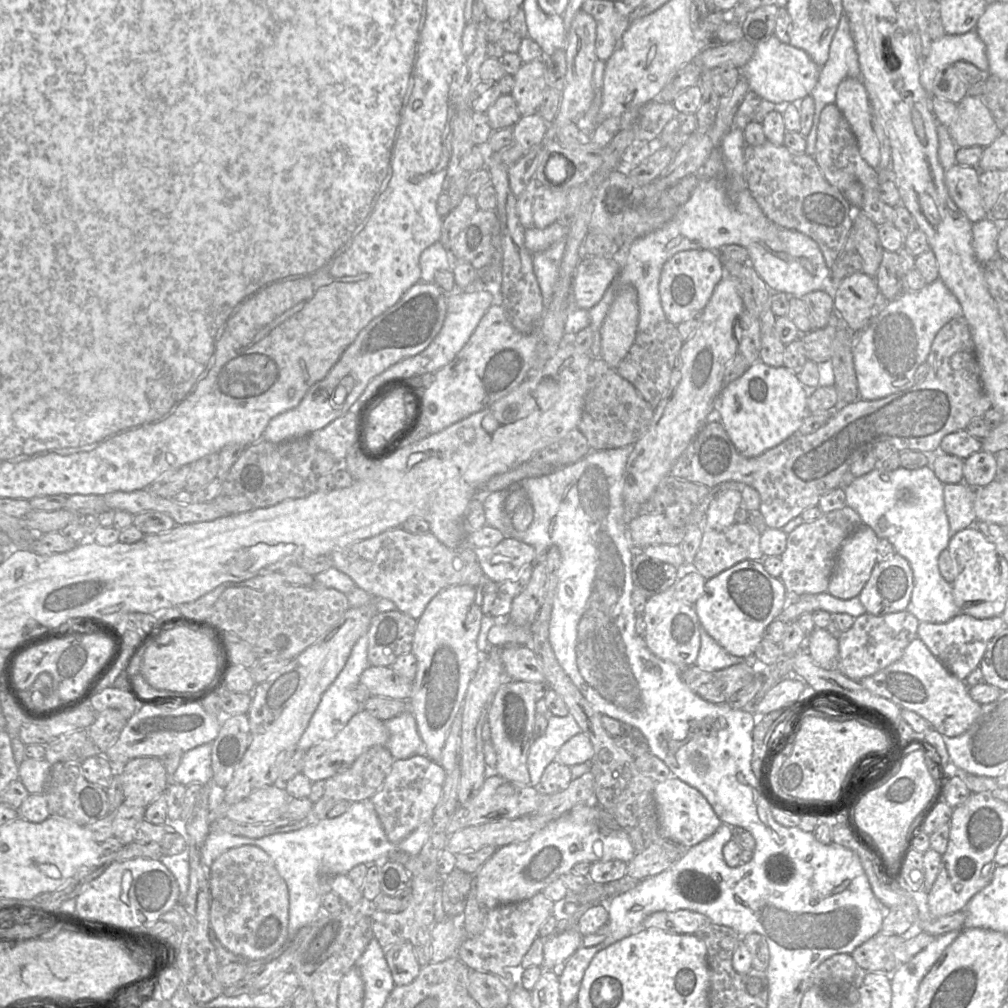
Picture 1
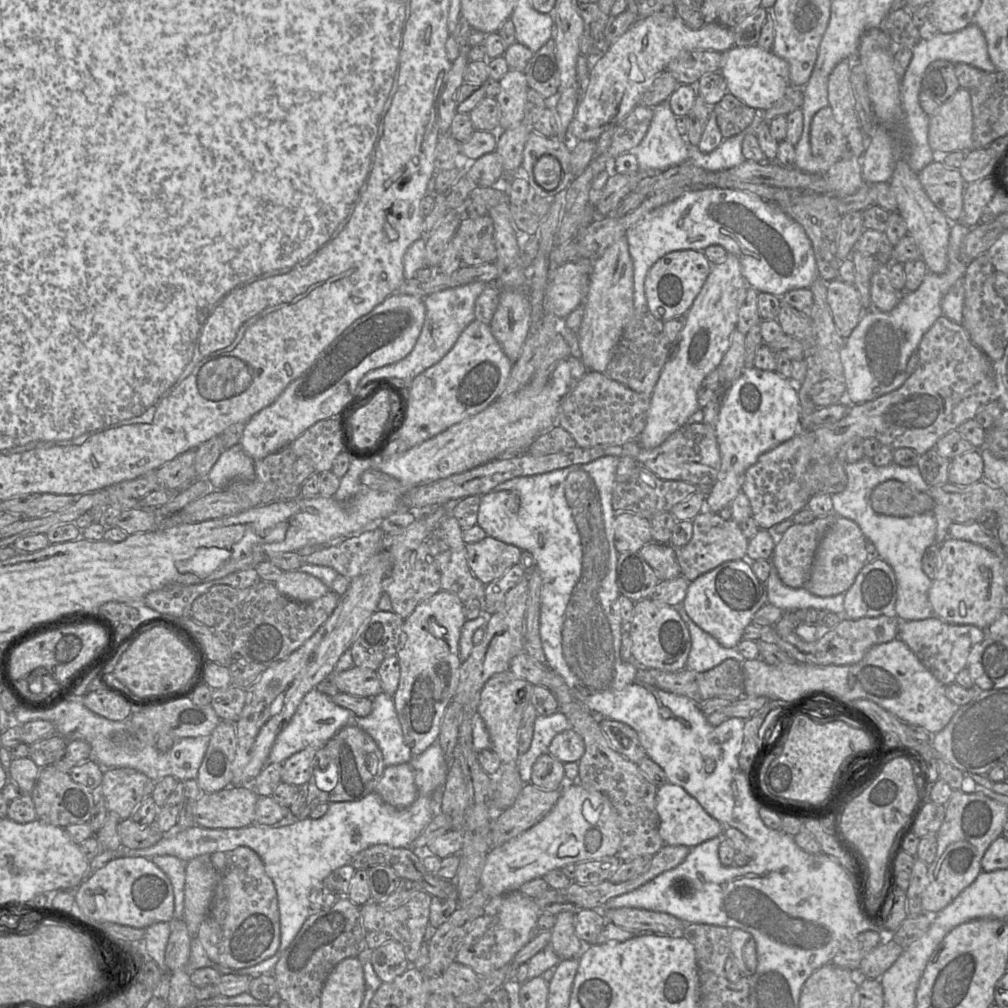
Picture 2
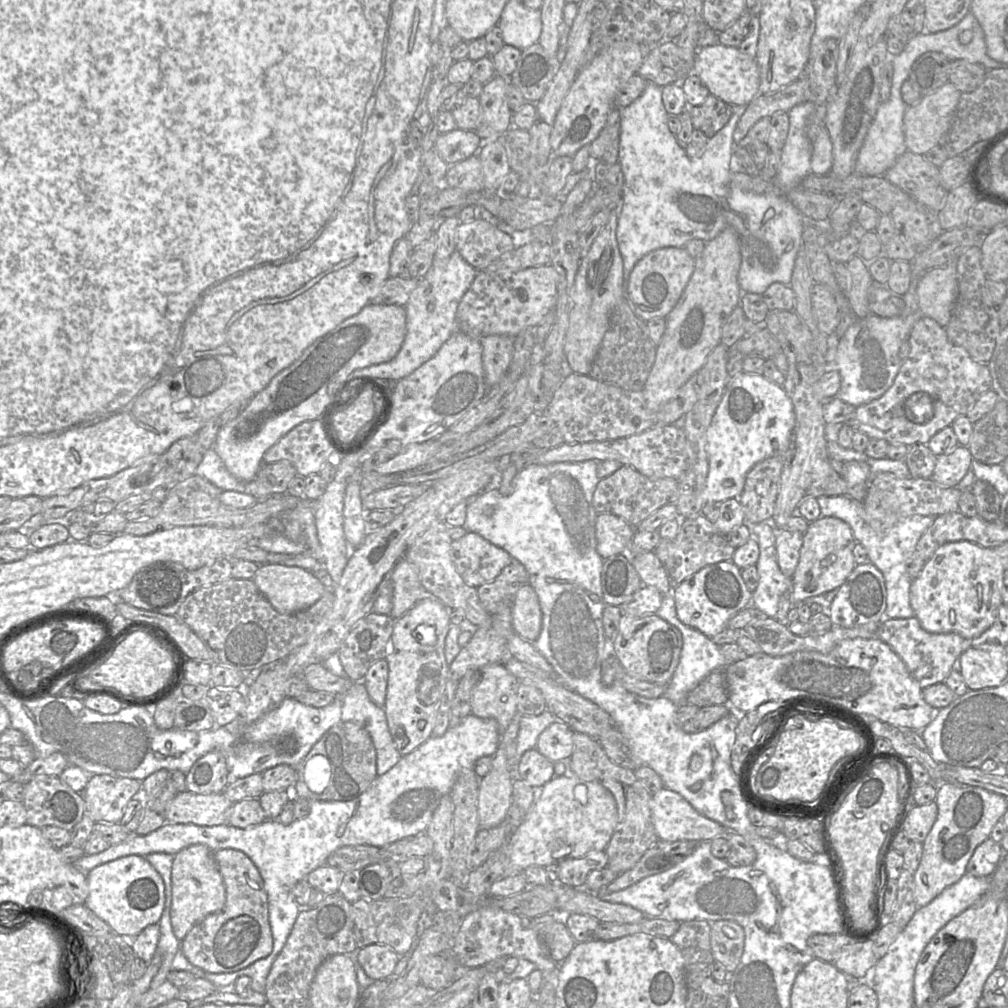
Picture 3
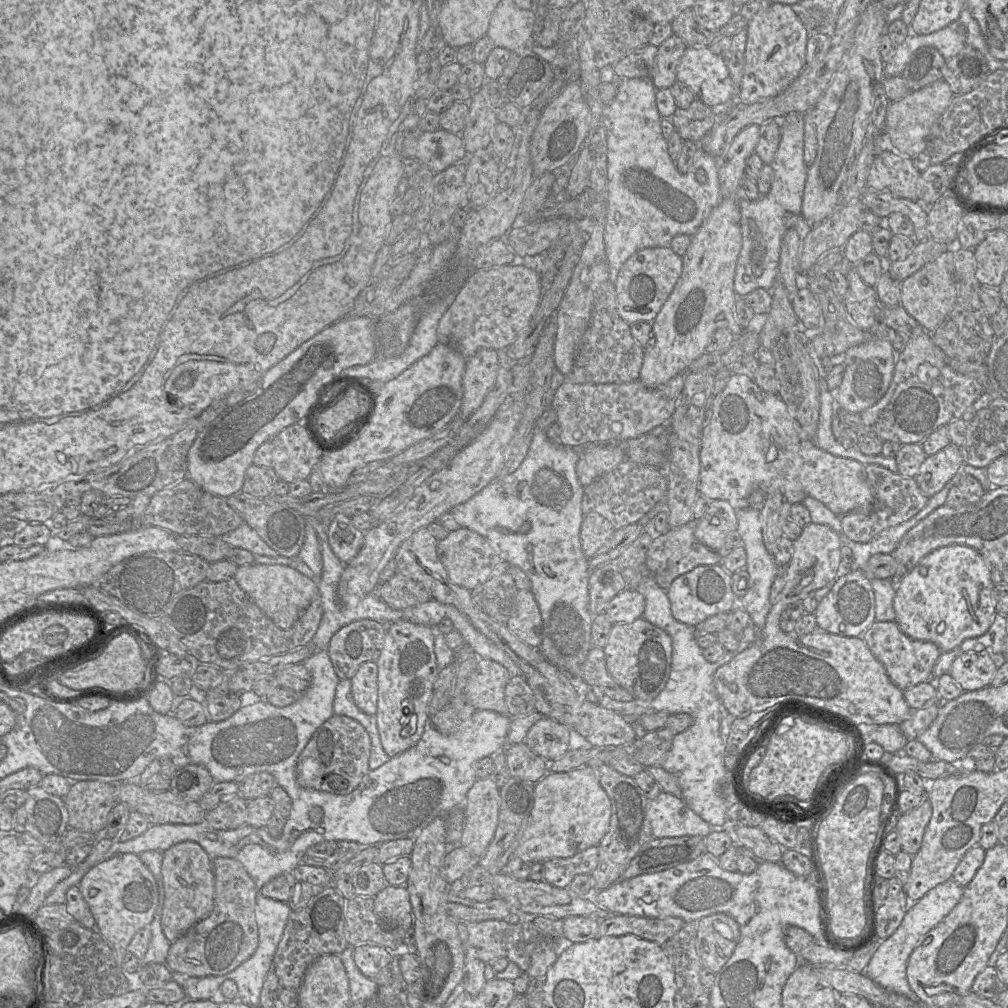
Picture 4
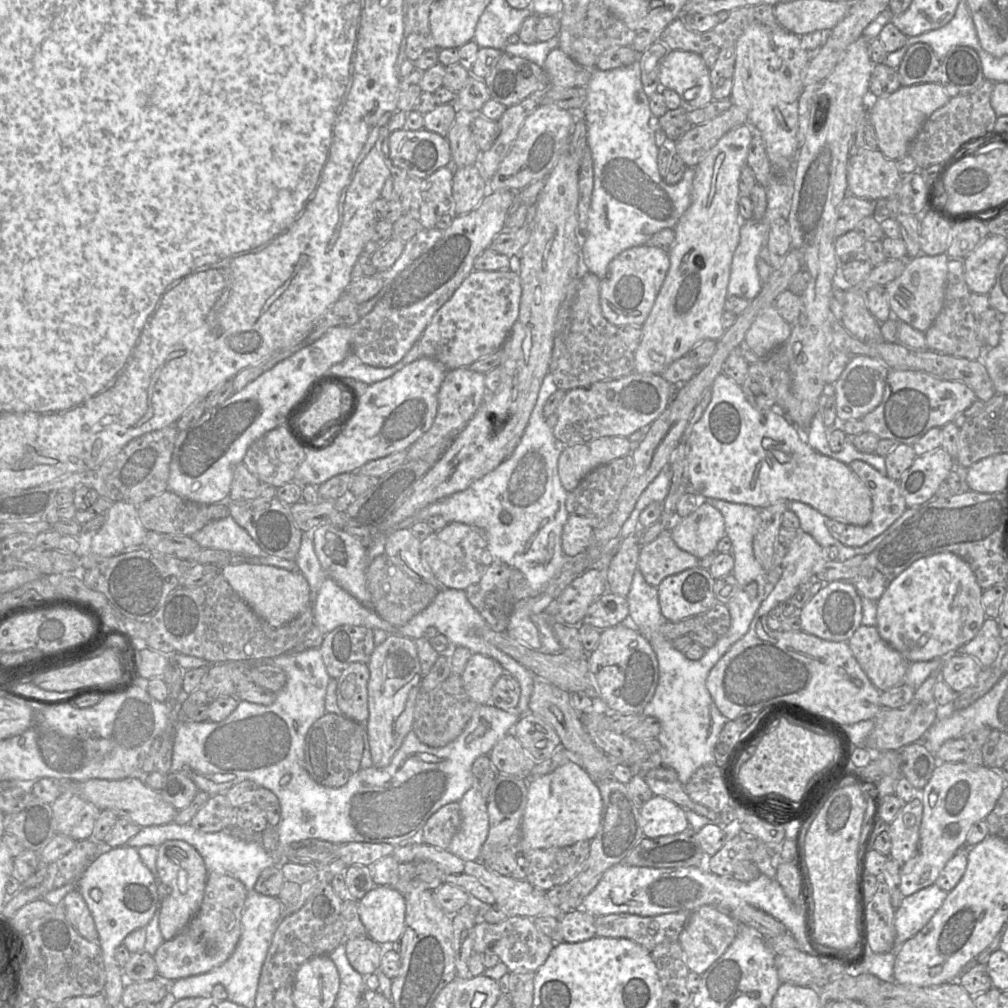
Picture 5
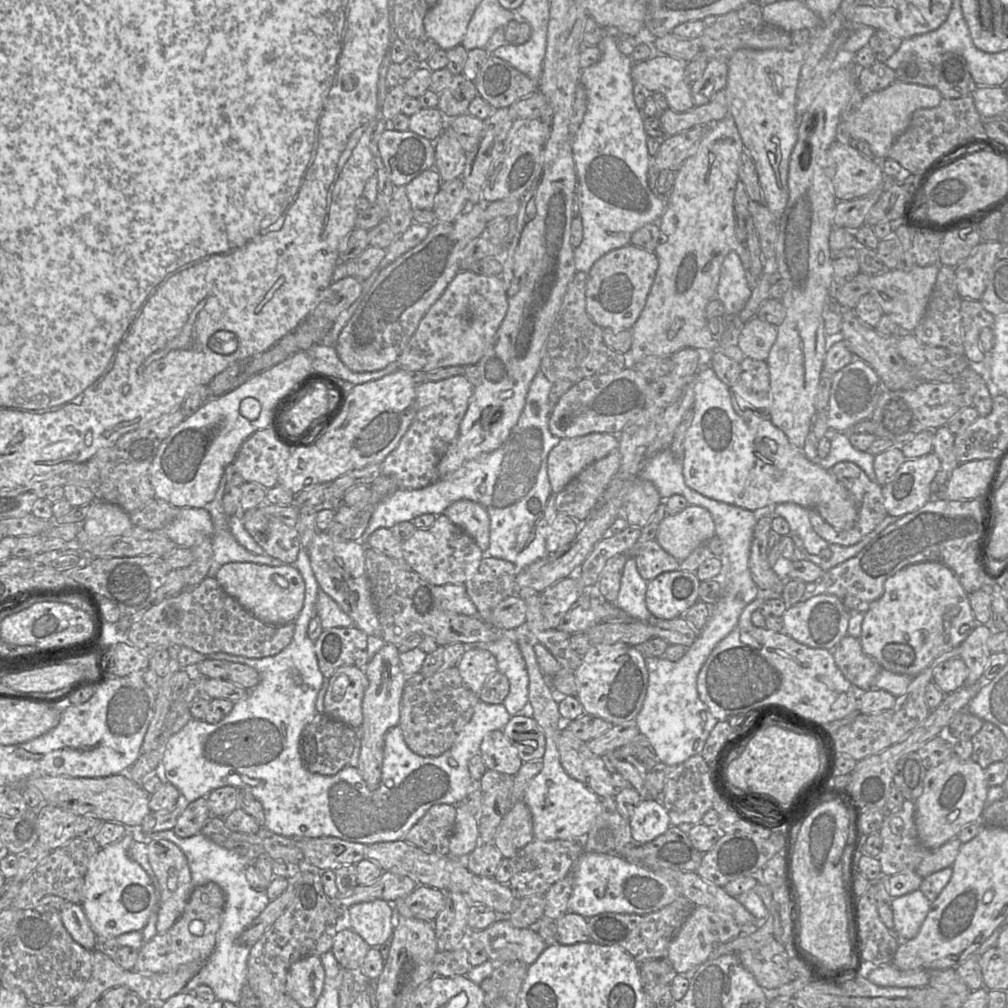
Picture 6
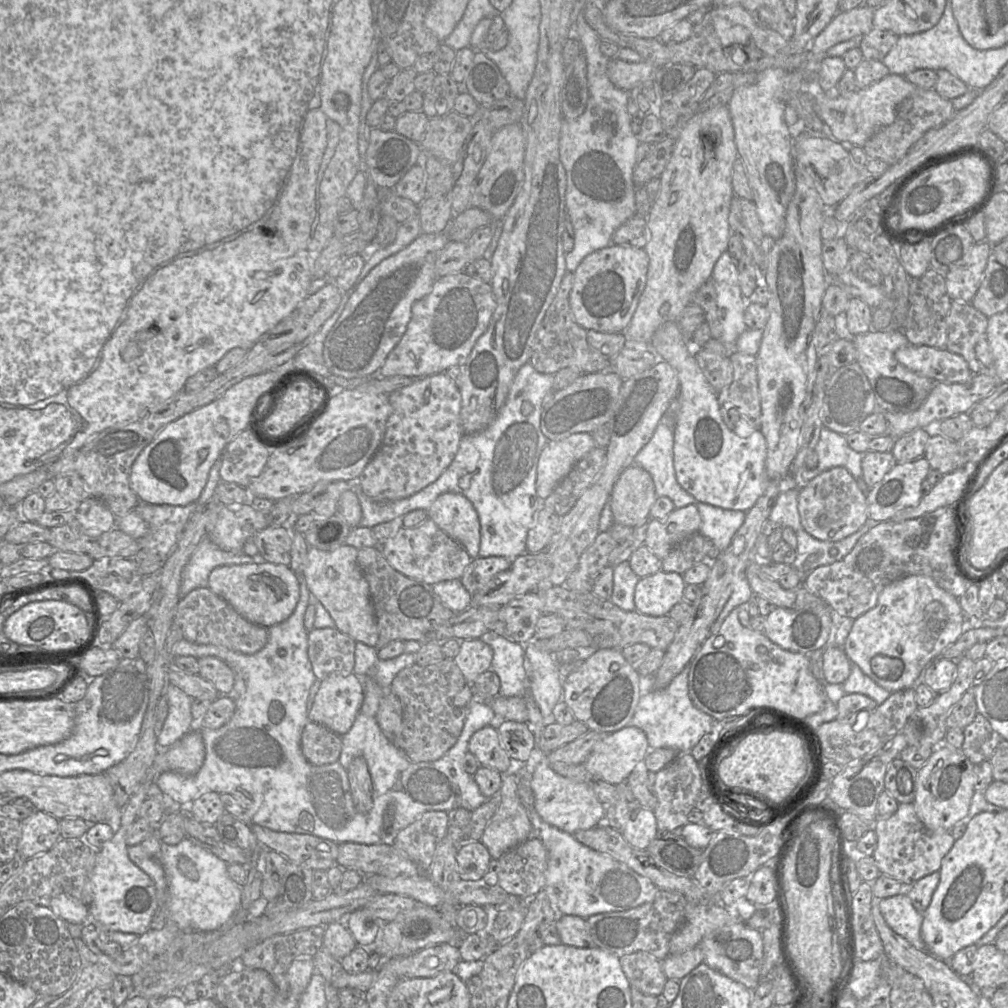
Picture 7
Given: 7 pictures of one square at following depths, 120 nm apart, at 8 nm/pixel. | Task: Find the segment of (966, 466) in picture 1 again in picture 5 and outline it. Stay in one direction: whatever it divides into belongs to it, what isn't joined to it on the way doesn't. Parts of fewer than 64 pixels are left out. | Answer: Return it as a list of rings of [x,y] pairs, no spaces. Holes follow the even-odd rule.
[[[941,447],[916,456],[912,465],[897,481],[908,508],[934,499],[943,482],[956,465],[956,461]]]

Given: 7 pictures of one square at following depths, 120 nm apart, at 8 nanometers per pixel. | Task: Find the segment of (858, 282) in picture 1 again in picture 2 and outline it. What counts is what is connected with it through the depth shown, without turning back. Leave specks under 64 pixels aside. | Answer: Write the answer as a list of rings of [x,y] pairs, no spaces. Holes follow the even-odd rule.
[[[840,279],[825,282],[827,282],[827,302],[835,326],[839,335],[846,339],[865,313],[859,292],[853,284]]]

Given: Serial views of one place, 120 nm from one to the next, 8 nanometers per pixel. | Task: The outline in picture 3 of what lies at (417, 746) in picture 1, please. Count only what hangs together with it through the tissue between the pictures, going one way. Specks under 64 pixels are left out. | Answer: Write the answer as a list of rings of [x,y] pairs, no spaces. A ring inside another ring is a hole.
[[[353,682],[342,695],[341,721],[357,723],[368,731],[376,748],[378,776],[388,772],[402,758],[389,731],[384,708],[373,703],[363,683]]]

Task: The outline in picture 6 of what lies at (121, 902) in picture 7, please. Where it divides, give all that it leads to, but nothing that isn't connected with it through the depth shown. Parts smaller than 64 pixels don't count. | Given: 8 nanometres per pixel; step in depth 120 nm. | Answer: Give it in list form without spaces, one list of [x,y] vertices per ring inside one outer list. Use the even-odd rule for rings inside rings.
[[[127,829],[119,840],[100,848],[88,865],[82,886],[81,906],[96,937],[116,938],[126,932],[142,931],[150,917],[155,903],[155,889],[146,871],[129,856],[135,834],[139,832]]]

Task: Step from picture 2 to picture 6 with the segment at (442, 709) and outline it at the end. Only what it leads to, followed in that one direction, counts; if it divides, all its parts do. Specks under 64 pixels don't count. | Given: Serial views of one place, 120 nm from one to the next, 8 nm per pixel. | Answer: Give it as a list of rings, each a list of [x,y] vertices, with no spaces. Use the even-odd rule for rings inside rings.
[[[386,643],[364,668],[369,684],[362,700],[363,721],[359,727],[361,749],[357,770],[370,790],[379,786],[385,736],[389,730],[399,725],[400,704],[406,682],[399,655],[396,645]]]

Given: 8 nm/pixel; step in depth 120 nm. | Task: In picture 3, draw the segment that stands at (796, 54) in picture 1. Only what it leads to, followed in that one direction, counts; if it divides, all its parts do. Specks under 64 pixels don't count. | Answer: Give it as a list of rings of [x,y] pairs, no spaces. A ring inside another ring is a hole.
[[[719,43],[698,48],[692,74],[697,75],[707,87],[710,95],[732,105],[747,105],[758,96],[760,75],[755,57],[742,53],[738,47],[724,46]]]

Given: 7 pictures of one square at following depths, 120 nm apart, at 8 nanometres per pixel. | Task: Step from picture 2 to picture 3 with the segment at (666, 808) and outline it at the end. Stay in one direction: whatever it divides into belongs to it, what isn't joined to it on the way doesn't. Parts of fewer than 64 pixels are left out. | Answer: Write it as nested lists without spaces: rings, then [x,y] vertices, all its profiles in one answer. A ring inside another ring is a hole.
[[[662,787],[652,795],[651,816],[660,840],[711,841],[731,831],[703,815],[679,793]]]

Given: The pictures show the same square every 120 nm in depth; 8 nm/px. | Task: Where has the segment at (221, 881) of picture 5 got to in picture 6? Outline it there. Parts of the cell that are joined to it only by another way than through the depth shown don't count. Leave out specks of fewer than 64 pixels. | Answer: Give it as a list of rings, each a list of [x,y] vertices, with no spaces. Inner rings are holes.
[[[214,882],[194,887],[181,916],[173,926],[143,943],[138,950],[134,971],[163,973],[192,961],[206,961],[215,949],[225,901],[224,891]]]

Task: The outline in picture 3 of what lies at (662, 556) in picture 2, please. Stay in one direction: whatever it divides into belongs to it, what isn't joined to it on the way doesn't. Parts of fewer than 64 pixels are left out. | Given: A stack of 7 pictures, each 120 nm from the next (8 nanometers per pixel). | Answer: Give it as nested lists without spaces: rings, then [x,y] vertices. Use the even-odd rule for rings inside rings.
[[[653,551],[634,556],[632,564],[643,586],[655,587],[663,595],[672,591],[667,571]]]

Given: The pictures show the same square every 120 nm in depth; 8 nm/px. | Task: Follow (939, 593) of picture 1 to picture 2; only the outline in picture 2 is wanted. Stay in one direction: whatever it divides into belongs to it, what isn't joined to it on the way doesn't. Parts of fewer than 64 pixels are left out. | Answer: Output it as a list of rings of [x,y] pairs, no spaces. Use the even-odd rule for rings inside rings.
[[[862,458],[855,463],[843,462],[847,476],[844,491],[831,495],[833,513],[854,521],[861,529],[867,541],[870,541],[879,554],[894,571],[897,583],[895,616],[900,621],[923,620],[934,617],[928,600],[928,590],[932,580],[922,569],[922,556],[925,550],[936,543],[937,523],[933,513],[924,513],[910,517],[894,517],[877,514],[870,503],[870,494],[874,487],[887,480],[897,480],[911,488],[924,492],[929,485],[924,481],[917,466],[904,467],[895,463],[876,466],[869,458]]]

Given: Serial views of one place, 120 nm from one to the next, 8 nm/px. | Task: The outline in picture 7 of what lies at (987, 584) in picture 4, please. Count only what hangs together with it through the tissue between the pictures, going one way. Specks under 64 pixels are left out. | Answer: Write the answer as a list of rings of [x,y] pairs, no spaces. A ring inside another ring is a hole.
[[[911,575],[886,585],[874,608],[854,620],[842,648],[852,664],[857,665],[877,685],[891,693],[916,687],[931,660],[953,644],[969,628],[958,598],[940,588],[929,576]]]

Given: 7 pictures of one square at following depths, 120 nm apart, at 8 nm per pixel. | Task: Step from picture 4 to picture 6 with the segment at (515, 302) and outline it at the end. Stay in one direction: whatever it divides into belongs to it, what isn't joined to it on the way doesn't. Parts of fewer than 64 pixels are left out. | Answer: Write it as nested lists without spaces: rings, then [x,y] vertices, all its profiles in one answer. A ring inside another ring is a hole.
[[[459,271],[428,309],[396,359],[408,372],[427,372],[451,366],[475,365],[485,354],[508,310],[501,276]]]

